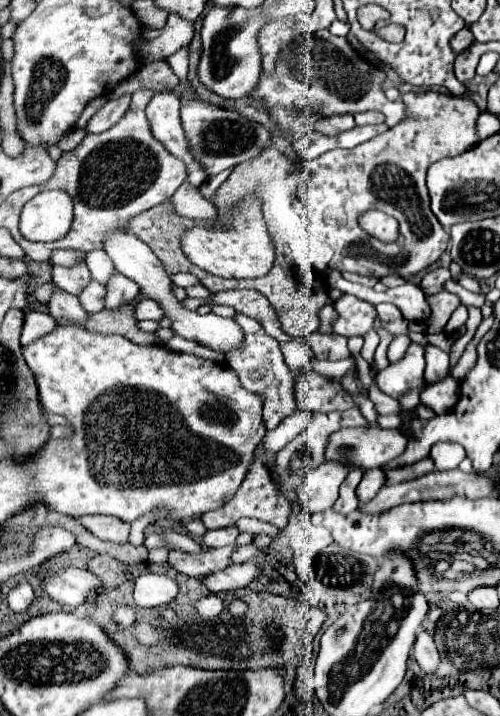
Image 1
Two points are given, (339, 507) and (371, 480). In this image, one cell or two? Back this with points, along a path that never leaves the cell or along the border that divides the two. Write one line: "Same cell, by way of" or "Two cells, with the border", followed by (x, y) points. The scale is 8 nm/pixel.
Two cells, with the border (359, 504), (359, 499), (356, 495), (356, 487), (363, 475), (362, 469)

